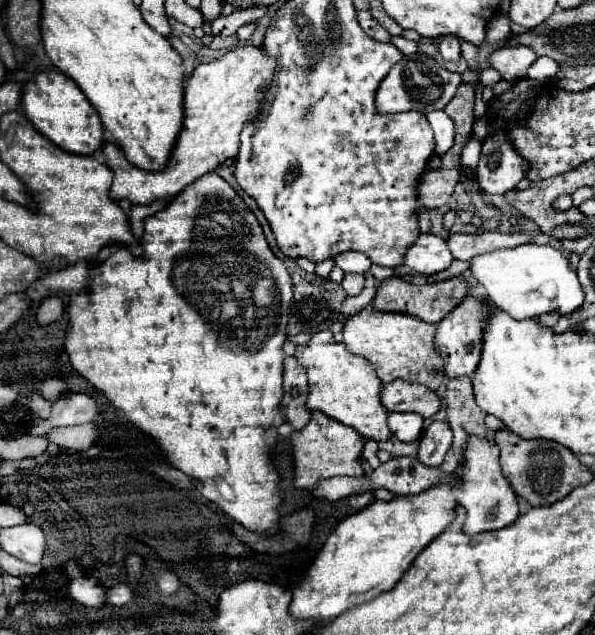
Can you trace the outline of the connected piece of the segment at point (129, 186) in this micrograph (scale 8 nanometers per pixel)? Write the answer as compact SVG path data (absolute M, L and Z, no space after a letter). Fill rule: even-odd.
M245 44L229 50L211 64L199 64L185 84L185 122L177 138L177 146L163 172L145 172L127 162L115 144L105 144L101 154L105 164L115 172L111 198L127 198L131 204L149 204L159 198L177 196L187 184L213 172L227 158L237 156L239 134L245 124L261 112L265 92L273 80L275 58L269 58L261 46Z

